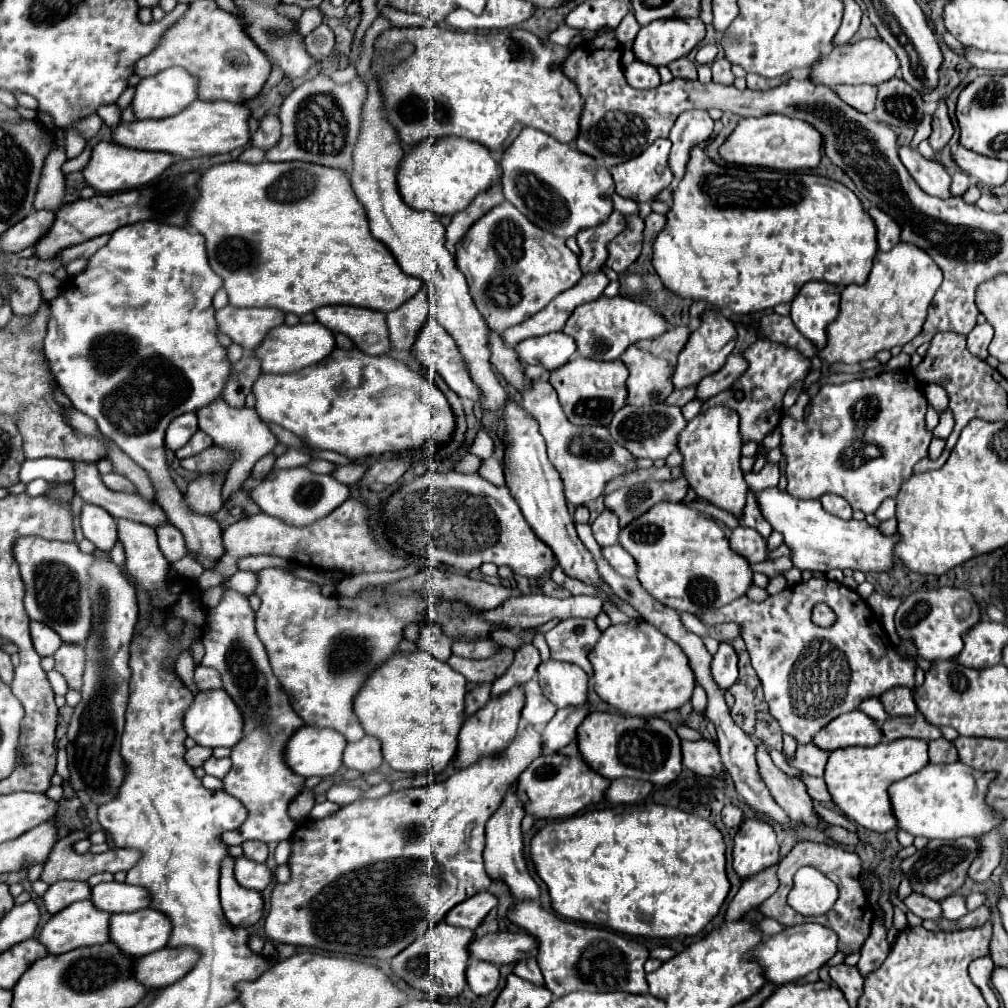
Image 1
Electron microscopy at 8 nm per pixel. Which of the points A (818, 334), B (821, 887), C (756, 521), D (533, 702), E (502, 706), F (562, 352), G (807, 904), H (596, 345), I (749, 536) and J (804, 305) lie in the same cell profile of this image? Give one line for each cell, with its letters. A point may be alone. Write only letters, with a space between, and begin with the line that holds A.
A J
B G
C
D
E
F
H
I

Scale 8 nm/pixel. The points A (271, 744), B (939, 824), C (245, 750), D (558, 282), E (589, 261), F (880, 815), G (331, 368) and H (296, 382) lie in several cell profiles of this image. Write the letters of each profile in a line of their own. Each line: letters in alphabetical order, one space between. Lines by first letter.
A C
B
D
E
F
G H

